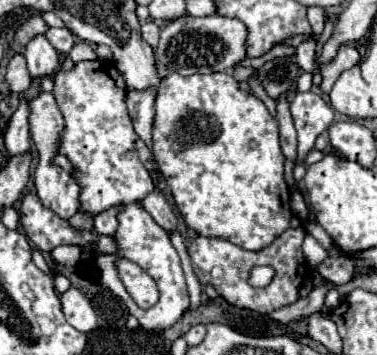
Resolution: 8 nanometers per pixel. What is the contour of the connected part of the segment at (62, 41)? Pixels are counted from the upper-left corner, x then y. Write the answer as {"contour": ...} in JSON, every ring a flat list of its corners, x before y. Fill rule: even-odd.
{"contour":[[50,28,44,36,62,56,68,56,74,46,74,34,68,28]]}

